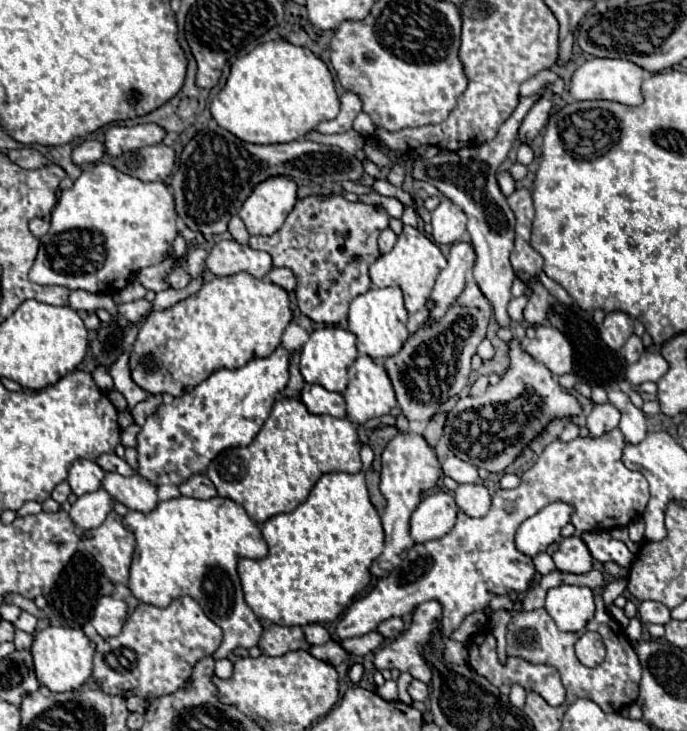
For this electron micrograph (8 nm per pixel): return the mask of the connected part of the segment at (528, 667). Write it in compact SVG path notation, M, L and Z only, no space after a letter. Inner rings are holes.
M484 629L482 633L478 633L470 641L470 645L468 645L468 665L476 673L486 677L496 687L498 685L522 685L526 691L540 693L544 697L544 701L548 701L548 705L562 705L564 703L566 689L564 689L556 669L552 669L552 665L532 665L530 661L524 661L520 657L506 657L506 663L500 663L498 653L496 653L496 637L492 635L490 629Z

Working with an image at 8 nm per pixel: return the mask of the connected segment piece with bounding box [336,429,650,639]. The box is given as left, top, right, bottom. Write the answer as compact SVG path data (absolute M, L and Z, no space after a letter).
M620 429L604 433L598 439L578 437L570 443L550 443L536 465L522 475L522 483L516 489L498 489L494 493L492 507L484 517L472 519L460 511L458 521L448 535L414 545L402 561L402 567L388 577L378 579L368 595L350 605L336 627L338 637L348 639L366 635L374 631L380 621L412 613L414 607L428 599L442 605L441 623L444 634L449 637L466 615L482 611L492 597L510 591L524 593L530 587L536 569L532 558L516 549L514 533L528 517L550 503L564 501L572 505L574 513L570 523L576 527L576 535L630 525L644 513L650 489L642 473L624 467L620 459L624 443Z

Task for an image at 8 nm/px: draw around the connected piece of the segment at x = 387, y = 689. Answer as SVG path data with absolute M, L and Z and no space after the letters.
M386 681L382 687L376 689L376 693L380 697L384 697L384 701L396 701L398 699L398 689L396 689L394 681Z

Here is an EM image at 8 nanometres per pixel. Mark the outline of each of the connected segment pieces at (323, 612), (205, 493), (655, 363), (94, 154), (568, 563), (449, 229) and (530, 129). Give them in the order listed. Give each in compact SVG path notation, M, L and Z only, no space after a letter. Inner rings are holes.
M326 473L318 479L308 499L292 513L270 517L262 525L262 535L270 553L264 559L238 560L238 575L244 589L244 599L258 619L276 625L308 625L336 621L350 601L370 583L370 565L384 549L384 531L380 515L368 499L364 473Z
M192 475L188 477L188 481L178 485L180 493L186 497L196 497L196 499L212 499L216 497L216 487L212 485L212 481L206 475Z
M644 353L636 363L626 369L626 379L632 385L642 385L646 381L658 381L668 371L668 363L660 353Z
M84 141L72 151L72 163L74 165L88 165L96 163L104 157L104 147L98 141Z
M576 535L562 539L558 551L554 553L556 569L566 573L588 573L592 569L592 555L584 541Z
M442 199L440 205L432 211L432 237L436 243L456 243L464 239L466 233L466 215L450 199Z
M548 89L542 93L542 97L532 105L528 115L524 117L520 131L518 131L518 139L522 139L524 143L530 143L546 125L550 109L552 109L552 91Z

